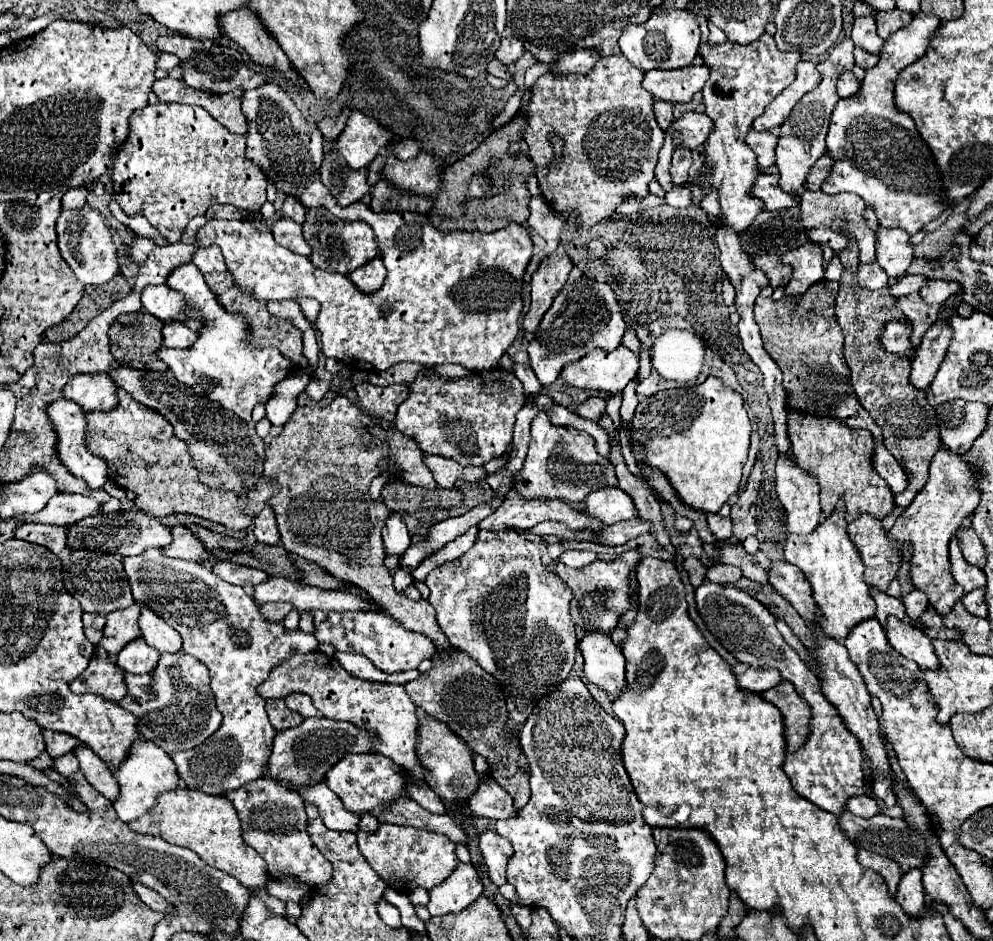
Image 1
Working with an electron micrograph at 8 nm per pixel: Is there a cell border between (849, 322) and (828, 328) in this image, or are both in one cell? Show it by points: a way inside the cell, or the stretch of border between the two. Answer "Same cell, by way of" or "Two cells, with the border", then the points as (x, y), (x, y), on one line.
Two cells, with the border (837, 281), (839, 283), (839, 292), (835, 299), (835, 315), (844, 335), (843, 355), (848, 368), (850, 368), (850, 382), (860, 402)

